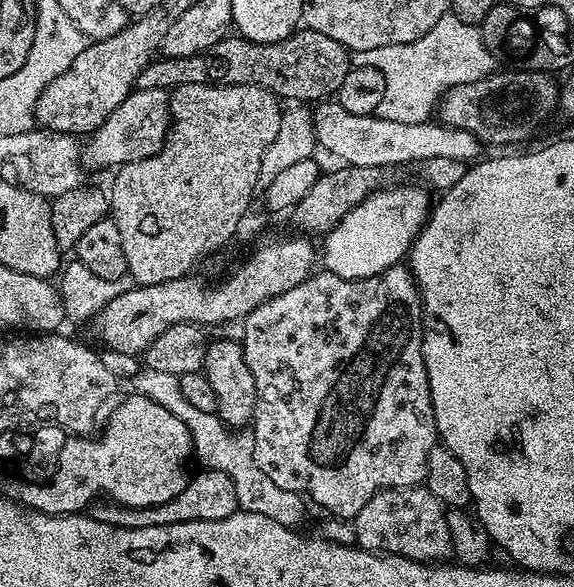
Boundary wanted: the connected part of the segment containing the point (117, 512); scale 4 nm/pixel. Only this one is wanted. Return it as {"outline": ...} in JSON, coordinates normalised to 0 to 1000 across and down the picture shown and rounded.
{"outline":[[[352,797],[340,802],[329,821],[307,842],[307,848],[293,848],[293,855],[279,855],[279,862],[251,862],[249,865],[218,865],[197,855],[166,855],[157,860],[153,876],[167,889],[188,889],[211,899],[249,899],[251,896],[300,896],[307,889],[376,889],[376,882],[397,882],[397,876],[416,871],[411,848],[411,828],[404,828],[404,814],[390,807],[390,801]]]}

